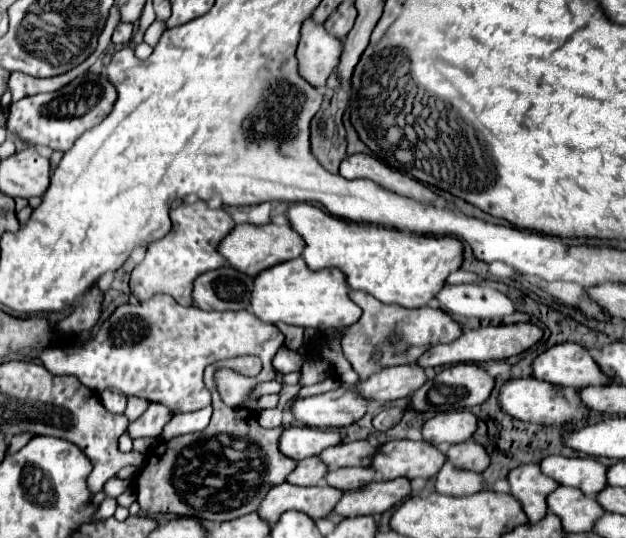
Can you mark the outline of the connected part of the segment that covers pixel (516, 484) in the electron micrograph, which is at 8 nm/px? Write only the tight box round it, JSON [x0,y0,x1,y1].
[507,464,559,522]

